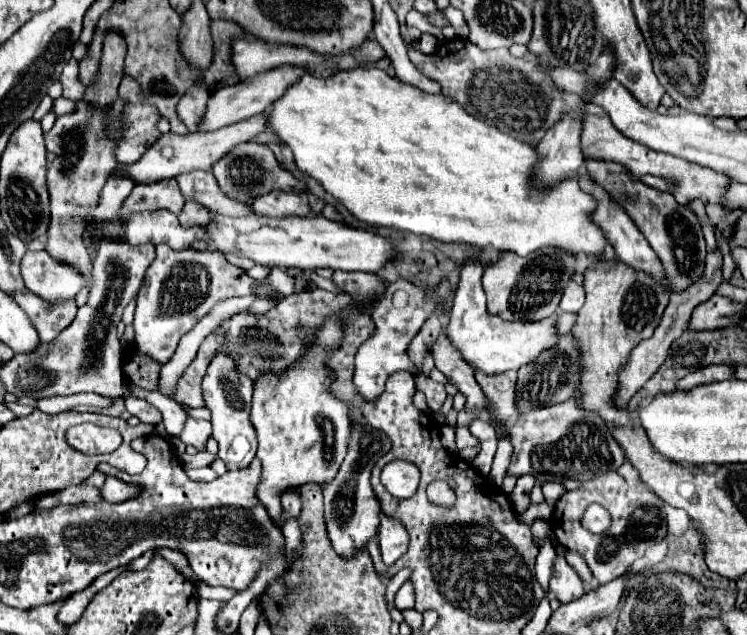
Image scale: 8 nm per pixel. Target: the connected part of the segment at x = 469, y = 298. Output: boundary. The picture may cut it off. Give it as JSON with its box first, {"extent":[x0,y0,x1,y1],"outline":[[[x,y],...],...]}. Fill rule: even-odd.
{"extent":[448,261,558,373],"outline":[[[470,261],[464,265],[460,285],[454,295],[454,305],[450,309],[448,339],[472,367],[480,367],[488,373],[500,373],[510,369],[518,371],[522,365],[534,363],[542,351],[556,347],[558,313],[540,321],[504,321],[496,315],[488,315],[486,295],[482,289],[482,271],[484,267],[478,261]]]}

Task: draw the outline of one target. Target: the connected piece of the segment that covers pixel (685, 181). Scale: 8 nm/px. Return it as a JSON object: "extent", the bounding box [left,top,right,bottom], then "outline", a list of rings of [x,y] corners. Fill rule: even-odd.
{"extent":[582,105,730,249],"outline":[[[586,105],[584,109],[584,123],[582,123],[582,151],[584,151],[584,159],[596,159],[596,161],[616,161],[620,165],[624,165],[626,169],[632,171],[632,175],[636,177],[642,177],[646,173],[650,175],[656,175],[656,177],[662,177],[664,181],[672,183],[674,189],[670,191],[674,195],[674,199],[688,207],[690,201],[694,199],[702,199],[704,205],[706,205],[706,217],[704,219],[698,219],[700,221],[700,227],[702,227],[702,233],[704,233],[704,239],[708,243],[708,247],[712,249],[712,243],[716,243],[716,237],[714,237],[714,229],[718,227],[718,223],[722,221],[722,217],[726,215],[726,207],[724,207],[724,193],[730,185],[730,177],[726,177],[724,173],[716,173],[708,167],[700,167],[696,163],[690,163],[690,161],[684,161],[680,157],[674,157],[674,155],[668,155],[668,153],[658,153],[654,149],[648,149],[628,137],[624,137],[610,121],[608,113],[600,107],[600,105]]]}

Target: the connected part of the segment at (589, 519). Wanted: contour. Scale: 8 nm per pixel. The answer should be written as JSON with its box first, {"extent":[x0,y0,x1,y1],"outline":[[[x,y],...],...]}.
{"extent":[584,505,608,533],"outline":[[[592,505],[588,507],[588,511],[584,513],[584,525],[590,527],[592,533],[600,533],[600,531],[606,531],[608,529],[608,513],[602,511],[600,505]]]}

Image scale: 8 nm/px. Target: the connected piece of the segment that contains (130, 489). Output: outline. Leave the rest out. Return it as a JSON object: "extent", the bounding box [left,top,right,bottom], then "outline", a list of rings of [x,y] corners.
{"extent":[100,475,136,503],"outline":[[[108,475],[104,487],[100,489],[100,495],[108,503],[120,503],[124,499],[130,499],[130,495],[136,495],[136,485],[128,485],[128,483]]]}

